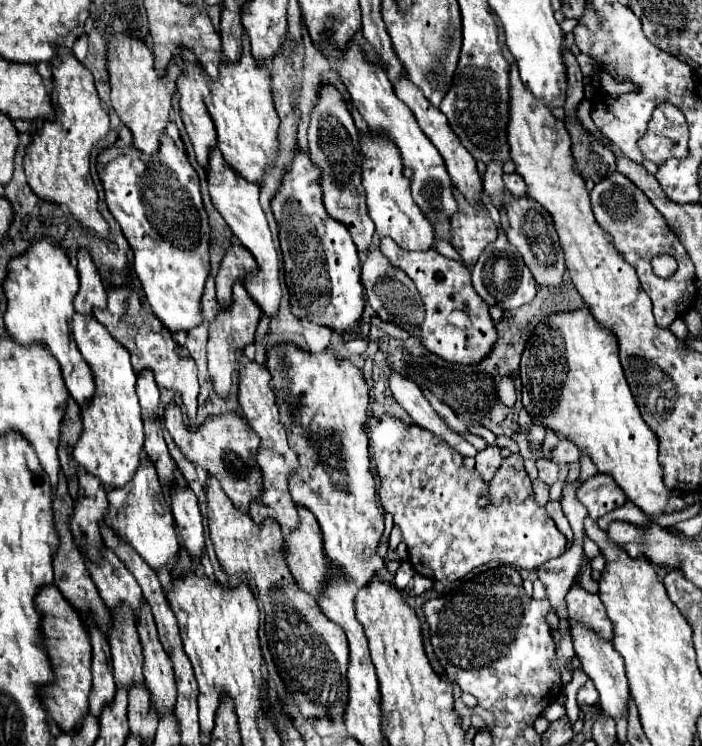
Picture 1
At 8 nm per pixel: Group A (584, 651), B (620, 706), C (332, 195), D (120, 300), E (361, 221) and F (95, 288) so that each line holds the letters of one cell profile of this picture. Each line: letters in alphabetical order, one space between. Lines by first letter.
A B
C E
D
F

